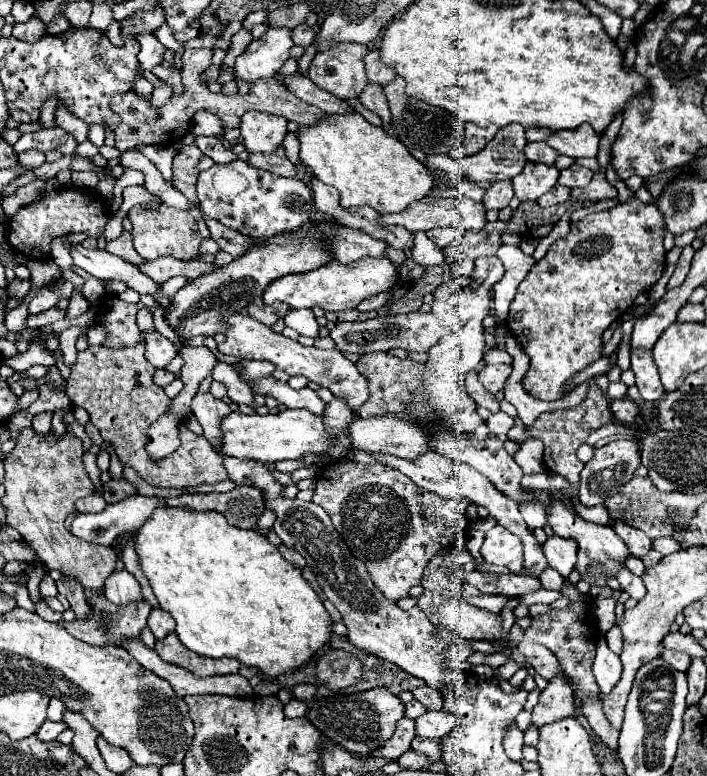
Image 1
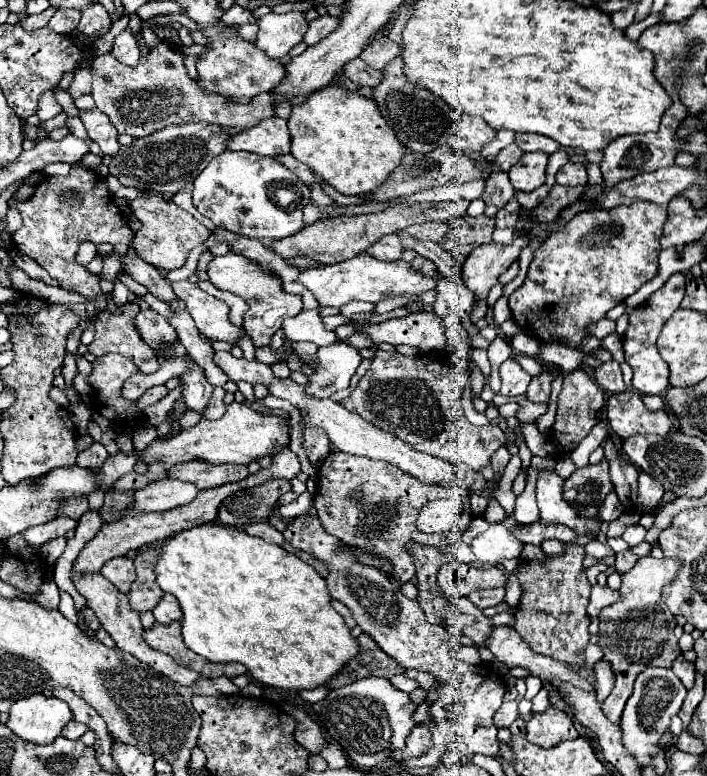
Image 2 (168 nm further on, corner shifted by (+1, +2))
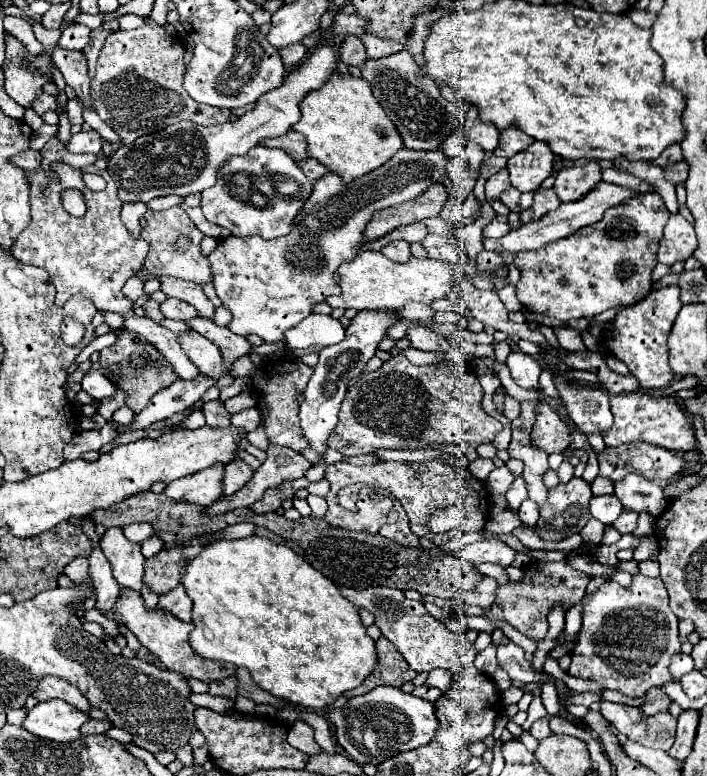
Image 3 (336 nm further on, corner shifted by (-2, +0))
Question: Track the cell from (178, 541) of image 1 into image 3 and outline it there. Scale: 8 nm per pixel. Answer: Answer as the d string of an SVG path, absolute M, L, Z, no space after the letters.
M260 536L206 544L200 556L188 562L182 574L182 586L194 602L192 648L208 660L248 668L252 680L262 690L294 706L306 710L326 708L344 692L358 688L378 664L376 642L366 634L358 608L340 594L332 580L320 576L320 572L286 544L276 544Z

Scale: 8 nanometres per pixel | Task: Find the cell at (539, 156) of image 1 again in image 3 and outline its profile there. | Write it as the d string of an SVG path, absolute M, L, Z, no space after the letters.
M492 156L492 158L486 158L482 164L480 164L480 176L484 178L484 180L488 180L490 176L494 176L498 170L502 170L502 168L506 168L506 158L496 158L496 156Z

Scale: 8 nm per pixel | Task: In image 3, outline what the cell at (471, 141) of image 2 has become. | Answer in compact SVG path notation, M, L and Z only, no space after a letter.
M470 106L468 114L466 114L466 122L464 122L464 134L468 140L474 140L478 142L484 150L494 150L496 144L498 144L498 128L494 124L488 124L488 122L482 122L478 118L478 108L476 106Z

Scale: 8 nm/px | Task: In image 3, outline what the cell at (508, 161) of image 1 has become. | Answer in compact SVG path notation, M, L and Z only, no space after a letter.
M400 148L386 164L380 168L352 180L344 182L338 174L328 172L324 174L312 190L310 200L304 204L304 208L296 214L292 220L292 228L288 236L280 236L276 240L264 240L260 236L250 238L236 238L228 236L218 242L218 246L208 254L208 260L212 264L214 272L214 288L222 304L232 312L232 320L228 328L238 336L256 334L264 342L280 342L284 340L284 332L288 328L294 328L300 320L312 314L312 308L320 302L324 302L328 296L340 292L338 284L338 266L342 262L348 262L356 258L356 254L362 252L362 234L366 224L370 222L372 214L376 210L414 200L418 194L422 194L430 184L444 182L446 178L446 164L448 158L442 150L432 152L416 152L408 148Z

